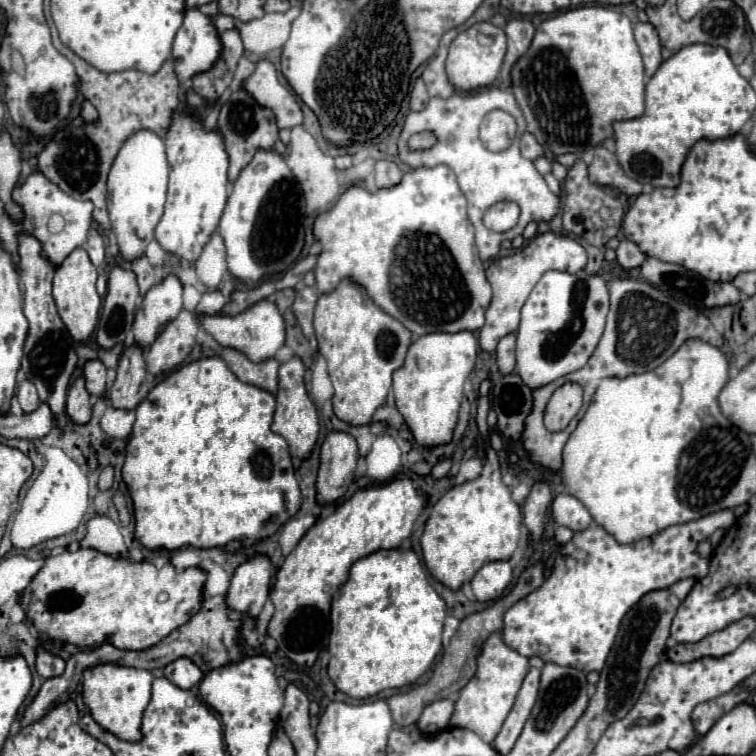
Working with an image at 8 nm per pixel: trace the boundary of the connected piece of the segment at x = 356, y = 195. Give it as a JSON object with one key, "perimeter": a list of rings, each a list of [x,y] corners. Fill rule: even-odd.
{"perimeter":[[[448,166],[418,168],[404,174],[402,182],[388,190],[368,192],[360,186],[348,188],[340,200],[314,222],[314,236],[322,244],[314,268],[320,294],[332,292],[340,280],[350,278],[364,286],[372,302],[400,320],[414,336],[430,332],[476,332],[484,326],[484,314],[492,300],[492,288],[484,274],[474,244],[474,226],[466,214],[466,198]]]}

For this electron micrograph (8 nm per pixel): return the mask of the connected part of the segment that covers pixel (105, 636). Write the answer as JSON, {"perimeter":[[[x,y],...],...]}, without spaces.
{"perimeter":[[[80,548],[46,558],[32,584],[20,596],[20,606],[36,630],[52,640],[80,648],[98,648],[108,642],[120,650],[138,652],[158,644],[200,610],[204,580],[206,574],[198,568],[178,574],[170,562],[156,568],[152,562],[132,562]]]}

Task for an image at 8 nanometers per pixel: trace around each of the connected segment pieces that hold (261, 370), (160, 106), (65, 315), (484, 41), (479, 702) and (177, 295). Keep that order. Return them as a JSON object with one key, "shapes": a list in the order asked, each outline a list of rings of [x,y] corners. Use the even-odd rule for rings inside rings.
{"shapes":[[[[224,348],[222,360],[228,364],[228,368],[246,384],[254,384],[258,388],[264,388],[272,394],[278,390],[278,368],[280,364],[272,358],[260,364],[250,362],[242,352],[234,348]]],[[[48,12],[46,18],[52,28],[52,40],[56,50],[60,50],[64,56],[68,56],[74,62],[76,72],[80,76],[80,92],[86,100],[90,100],[96,106],[100,118],[96,124],[84,124],[82,120],[78,120],[78,126],[70,126],[72,130],[68,130],[68,126],[60,128],[38,156],[40,172],[50,182],[60,186],[66,194],[78,200],[92,200],[94,220],[100,224],[100,228],[108,230],[110,220],[106,208],[106,176],[112,168],[112,162],[118,150],[122,148],[122,144],[138,130],[152,130],[160,138],[166,136],[168,124],[172,124],[172,112],[176,112],[176,108],[180,106],[178,100],[180,82],[172,70],[172,60],[168,60],[154,76],[144,74],[140,70],[122,70],[122,72],[104,74],[94,66],[90,66],[80,56],[76,56],[68,46],[64,46],[58,38],[58,32]]],[[[76,248],[70,256],[64,258],[62,264],[56,266],[52,290],[54,290],[58,314],[64,320],[70,336],[78,342],[86,340],[94,332],[98,316],[100,316],[102,300],[98,300],[98,292],[94,284],[96,284],[96,266],[88,260],[88,254],[82,248]]],[[[480,22],[470,26],[468,30],[460,32],[458,38],[450,44],[448,58],[446,58],[446,72],[448,80],[452,80],[452,86],[464,92],[470,92],[474,88],[486,88],[492,86],[498,70],[502,66],[506,54],[506,36],[504,30],[490,24],[490,22]]],[[[494,632],[482,646],[482,652],[478,656],[478,670],[476,670],[474,678],[460,692],[460,698],[456,702],[456,712],[450,720],[454,724],[450,724],[450,726],[468,728],[468,730],[476,732],[484,742],[492,742],[496,738],[496,734],[500,732],[508,712],[512,710],[516,694],[518,694],[528,670],[530,670],[528,658],[524,658],[516,650],[508,648],[502,640],[502,634]]],[[[170,274],[158,286],[150,288],[142,298],[134,320],[134,338],[140,348],[146,348],[156,340],[168,320],[174,320],[182,310],[182,284]]]]}

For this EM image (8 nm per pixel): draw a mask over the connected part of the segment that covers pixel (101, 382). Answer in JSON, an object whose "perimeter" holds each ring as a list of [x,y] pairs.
{"perimeter":[[[88,360],[84,364],[84,380],[86,390],[94,396],[106,394],[106,366],[100,360]]]}

